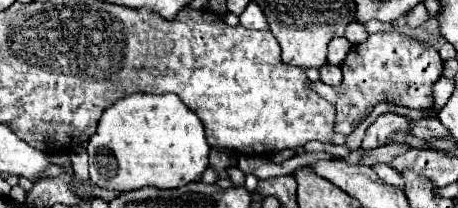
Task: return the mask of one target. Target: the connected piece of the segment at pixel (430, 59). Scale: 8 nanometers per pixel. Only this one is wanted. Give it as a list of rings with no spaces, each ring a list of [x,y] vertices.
[[[392,29],[388,33],[374,33],[366,43],[354,45],[340,69],[344,79],[338,87],[316,85],[316,91],[336,107],[334,131],[346,137],[382,101],[408,109],[430,109],[434,103],[432,85],[442,75],[442,59],[430,45],[406,39],[402,33]]]

